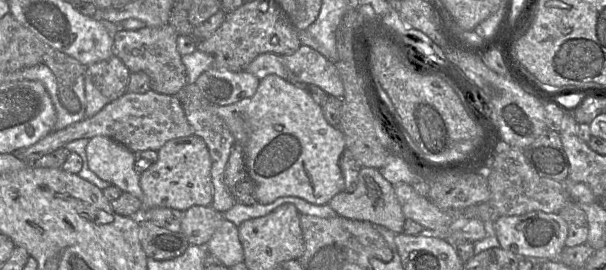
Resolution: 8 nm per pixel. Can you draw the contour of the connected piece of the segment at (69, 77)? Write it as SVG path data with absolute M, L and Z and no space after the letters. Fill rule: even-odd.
M47 47L43 63L51 69L57 79L59 99L63 107L70 113L78 112L81 106L73 92L73 84L78 76L85 75L87 66L52 47Z

